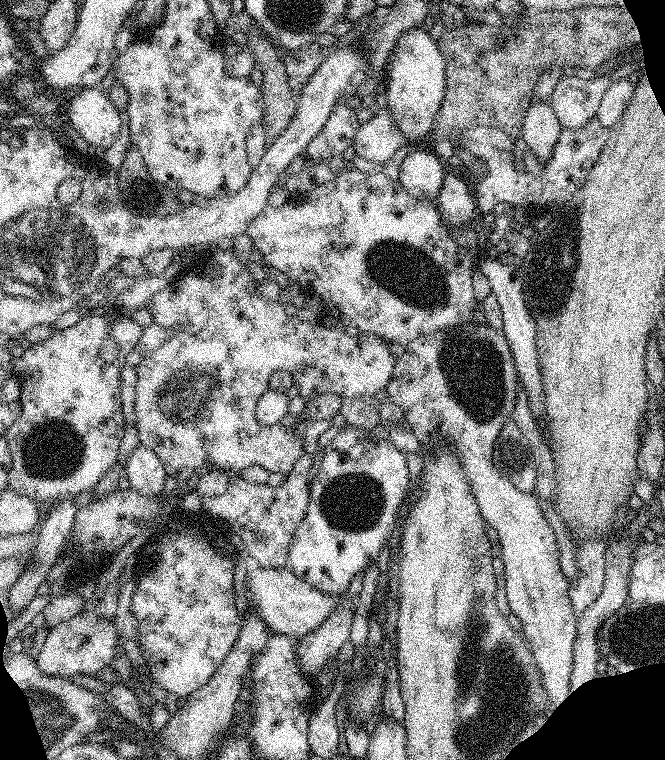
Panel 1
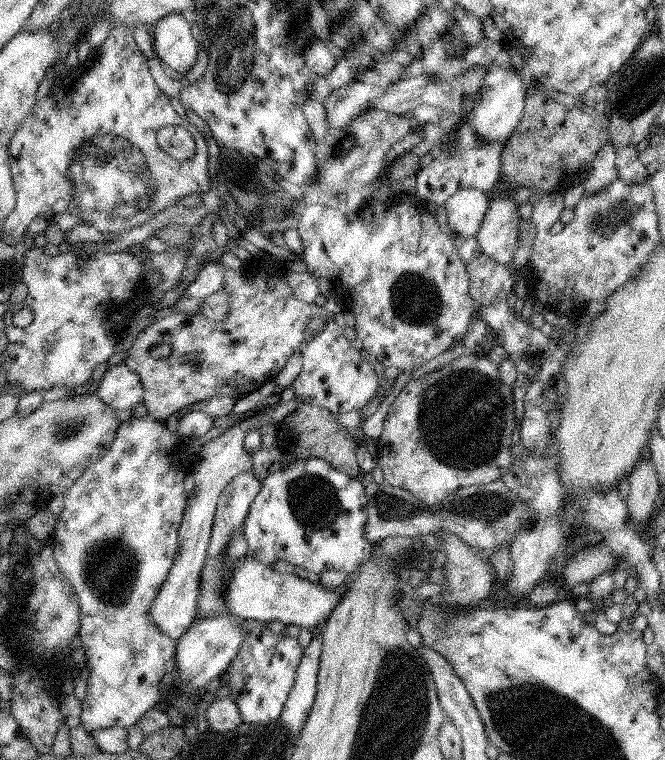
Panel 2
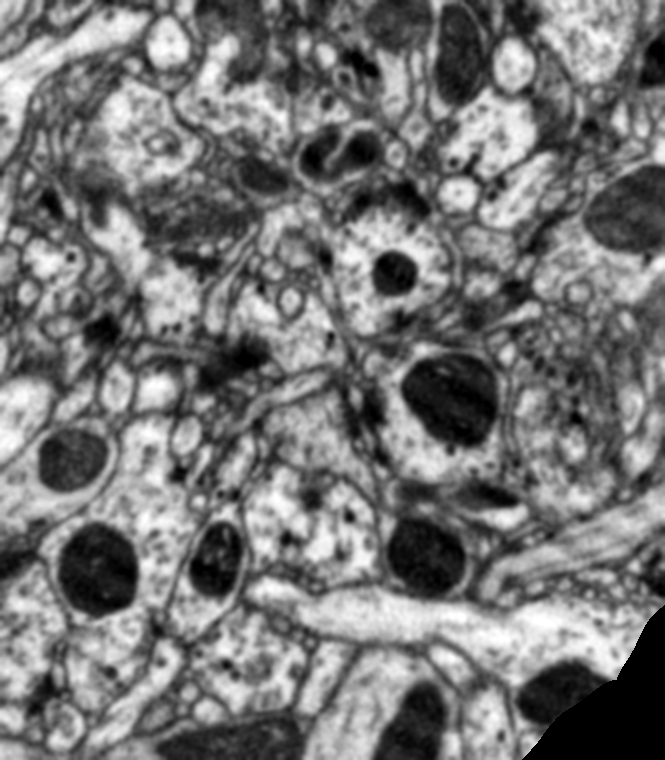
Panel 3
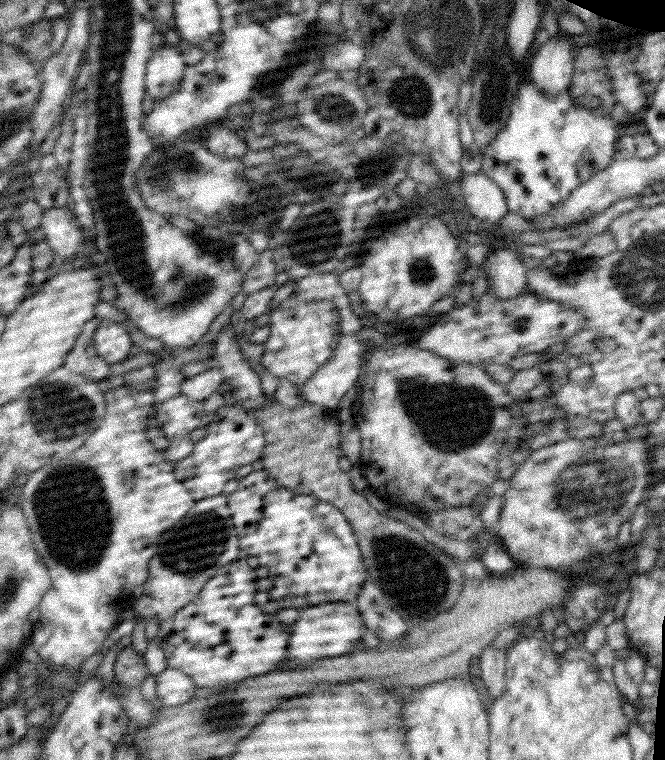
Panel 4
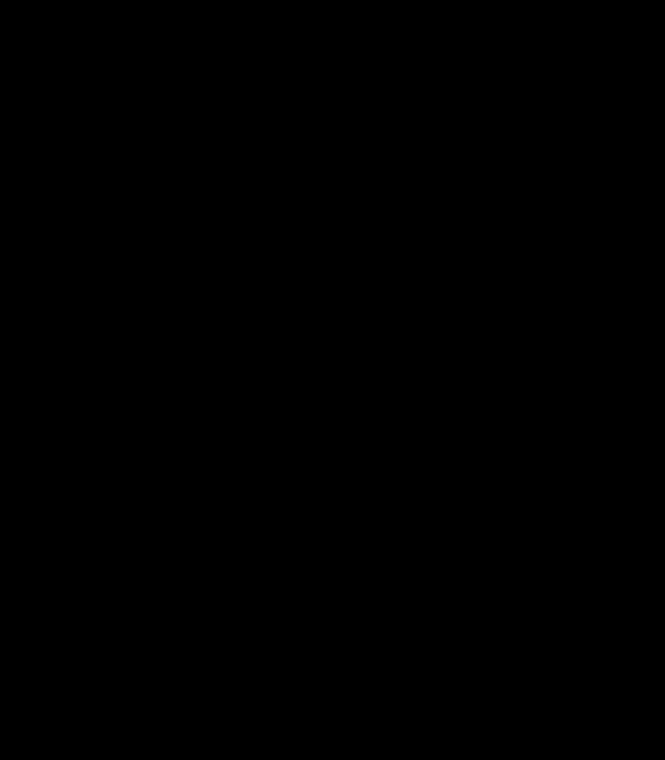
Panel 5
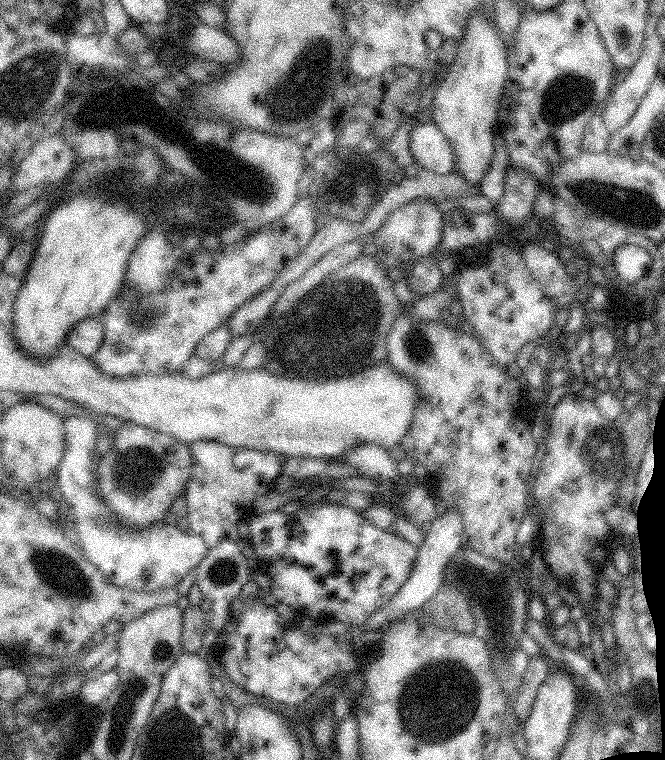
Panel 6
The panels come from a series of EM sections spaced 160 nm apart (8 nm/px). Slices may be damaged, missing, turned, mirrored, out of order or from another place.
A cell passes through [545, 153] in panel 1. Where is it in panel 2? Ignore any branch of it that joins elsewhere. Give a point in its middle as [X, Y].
[603, 174]

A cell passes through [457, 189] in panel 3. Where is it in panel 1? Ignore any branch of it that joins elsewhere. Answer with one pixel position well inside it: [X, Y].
[422, 171]

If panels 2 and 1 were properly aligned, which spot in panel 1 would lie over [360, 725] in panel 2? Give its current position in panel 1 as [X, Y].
[464, 718]

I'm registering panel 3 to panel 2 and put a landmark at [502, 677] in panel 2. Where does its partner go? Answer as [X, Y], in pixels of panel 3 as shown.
[524, 667]

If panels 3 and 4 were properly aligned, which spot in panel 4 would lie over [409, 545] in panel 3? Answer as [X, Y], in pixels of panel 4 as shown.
[386, 562]

